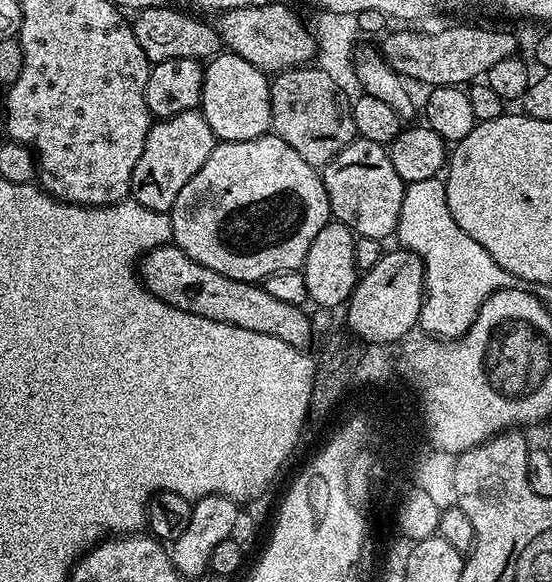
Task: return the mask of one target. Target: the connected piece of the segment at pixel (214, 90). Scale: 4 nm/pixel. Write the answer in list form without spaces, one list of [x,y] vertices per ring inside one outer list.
[[[220,53],[203,69],[201,110],[216,140],[232,143],[249,141],[271,131],[271,84],[268,76],[245,57]]]

